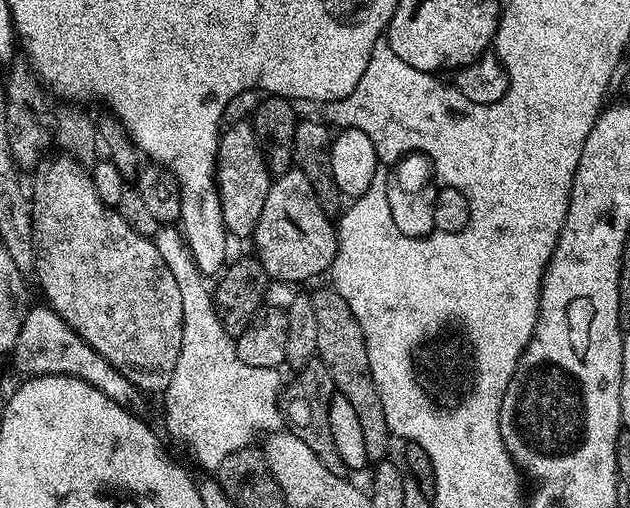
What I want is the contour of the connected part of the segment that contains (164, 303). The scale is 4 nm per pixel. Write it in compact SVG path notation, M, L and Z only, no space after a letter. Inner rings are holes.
M72 158L69 159L61 159L58 163L47 164L42 171L34 173L33 187L31 183L33 250L37 253L35 276L37 275L38 281L41 282L41 291L45 294L44 302L83 342L91 345L91 349L95 349L95 353L99 353L110 365L119 369L119 373L123 373L123 377L127 377L127 381L131 381L138 392L157 391L157 393L163 393L167 389L167 385L171 385L171 373L175 373L175 361L179 361L179 353L183 345L183 296L179 293L179 284L175 281L171 269L167 269L167 261L163 261L156 242L148 235L135 233L135 229L131 229L131 225L127 225L127 221L123 221L116 206L104 204L93 188L90 172L86 168L81 168L84 166L80 162L74 161Z

